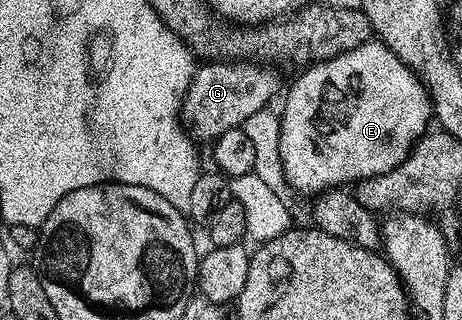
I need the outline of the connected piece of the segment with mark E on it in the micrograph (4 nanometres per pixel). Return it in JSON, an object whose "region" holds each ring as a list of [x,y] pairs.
{"region":[[[372,40],[361,44],[357,48],[353,48],[344,54],[338,54],[332,58],[324,58],[316,61],[315,66],[311,66],[291,87],[287,90],[287,99],[283,102],[281,107],[280,118],[280,156],[281,164],[288,183],[300,195],[312,194],[318,196],[328,188],[343,188],[348,184],[356,182],[366,182],[368,178],[373,176],[381,176],[385,172],[389,172],[393,168],[397,168],[397,164],[401,164],[407,159],[416,142],[428,133],[429,125],[427,121],[432,121],[433,118],[433,103],[431,95],[427,91],[426,85],[421,81],[418,73],[410,66],[402,62],[401,59],[390,50],[386,44],[379,40]]]}

